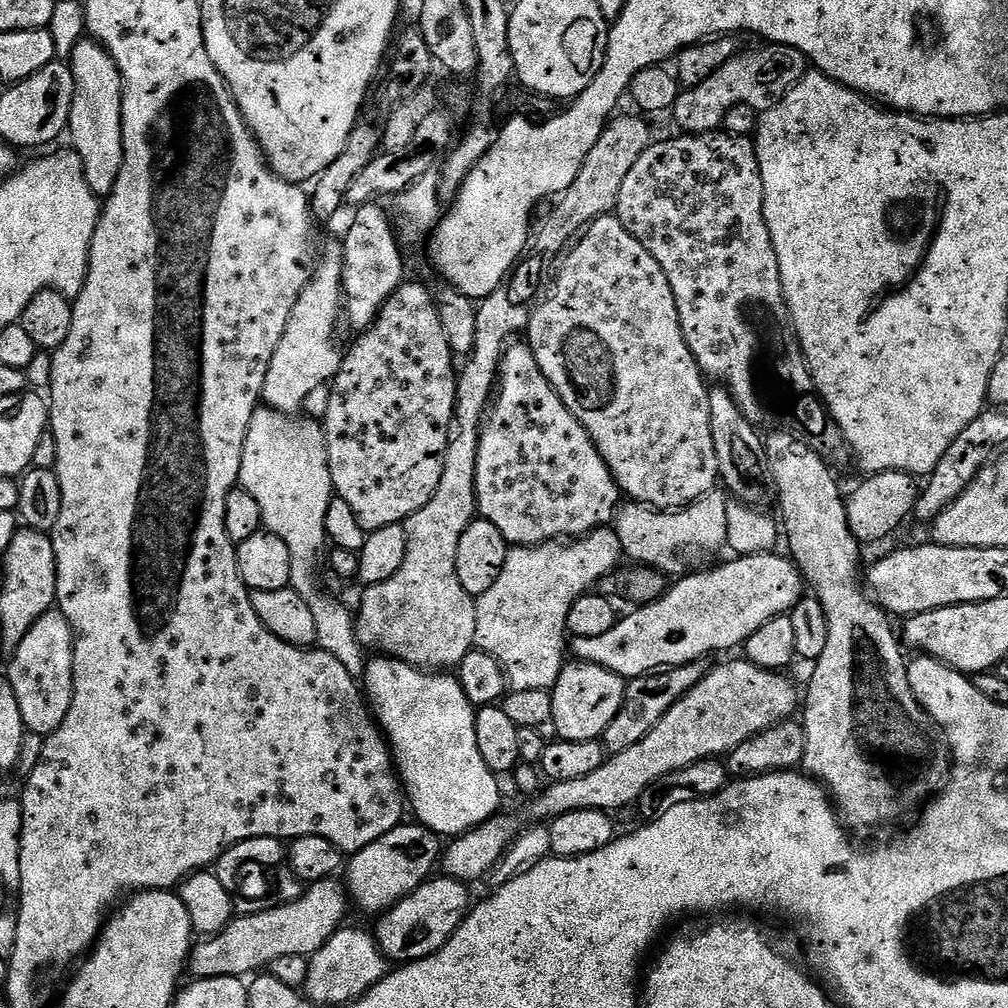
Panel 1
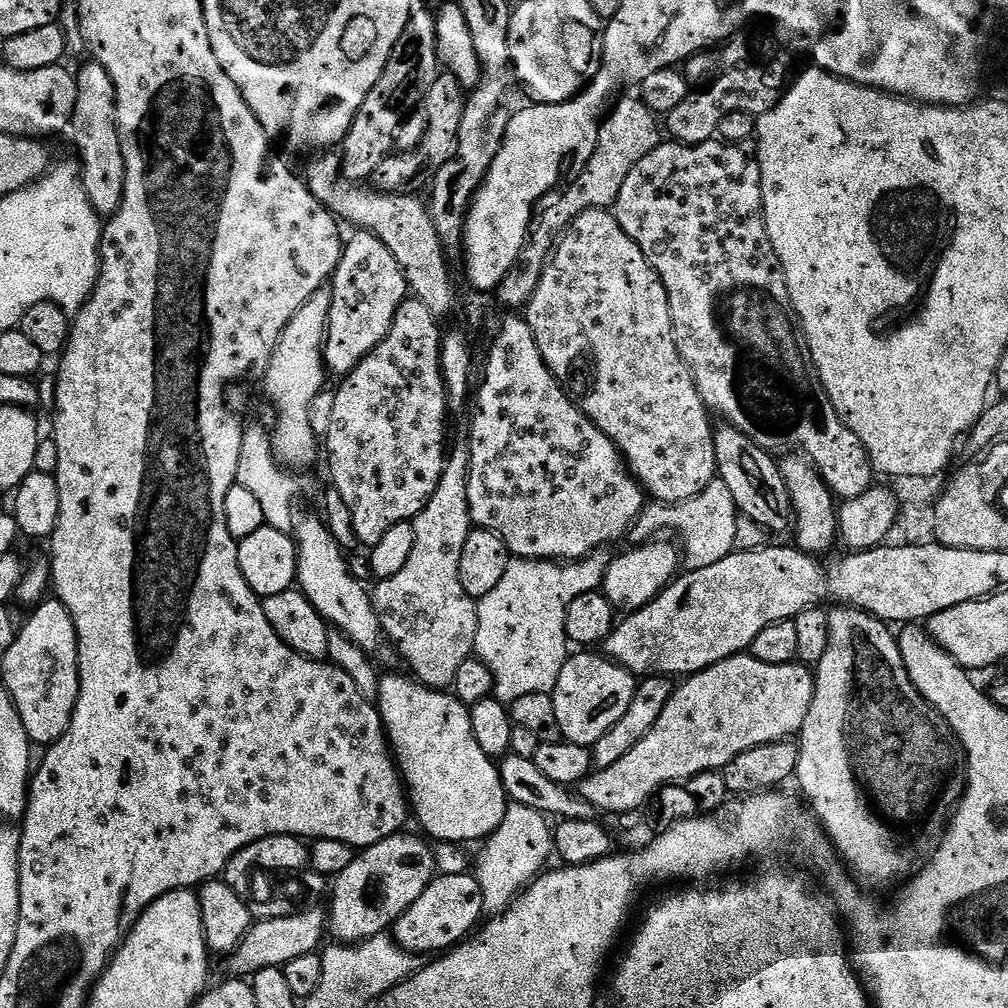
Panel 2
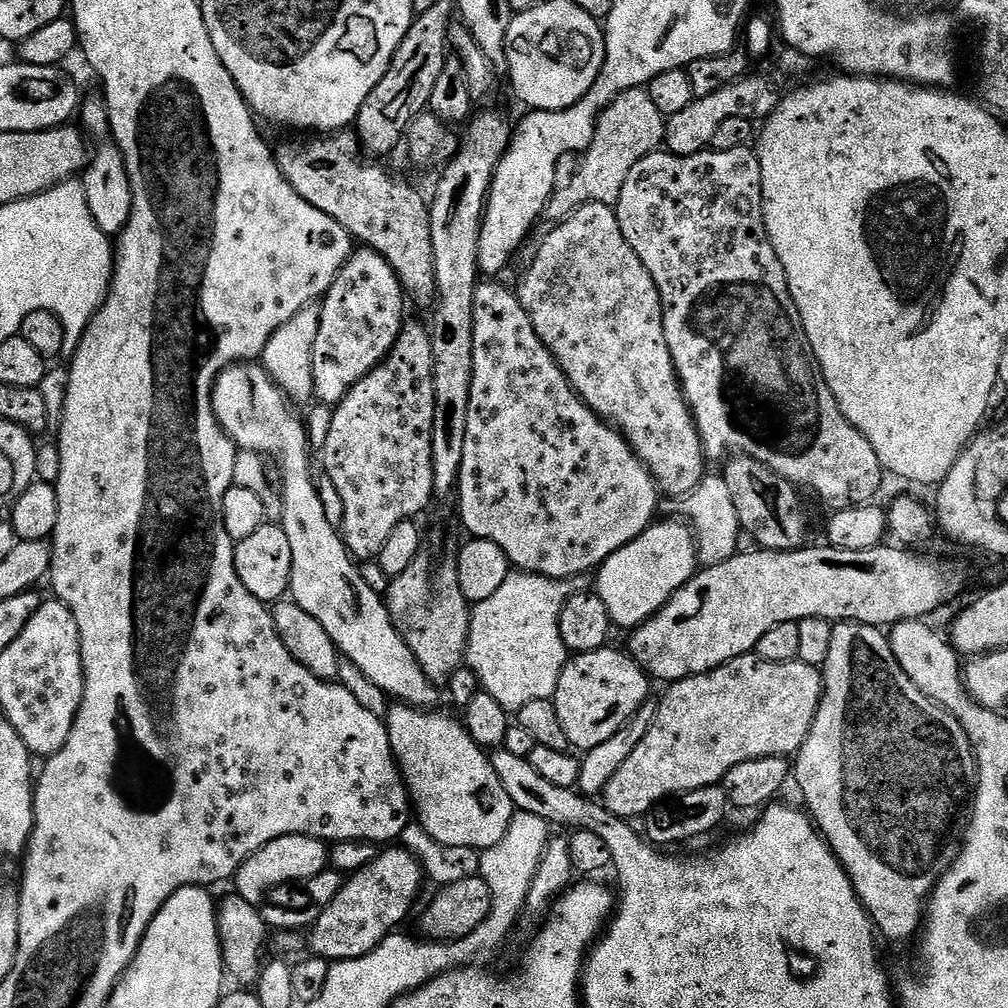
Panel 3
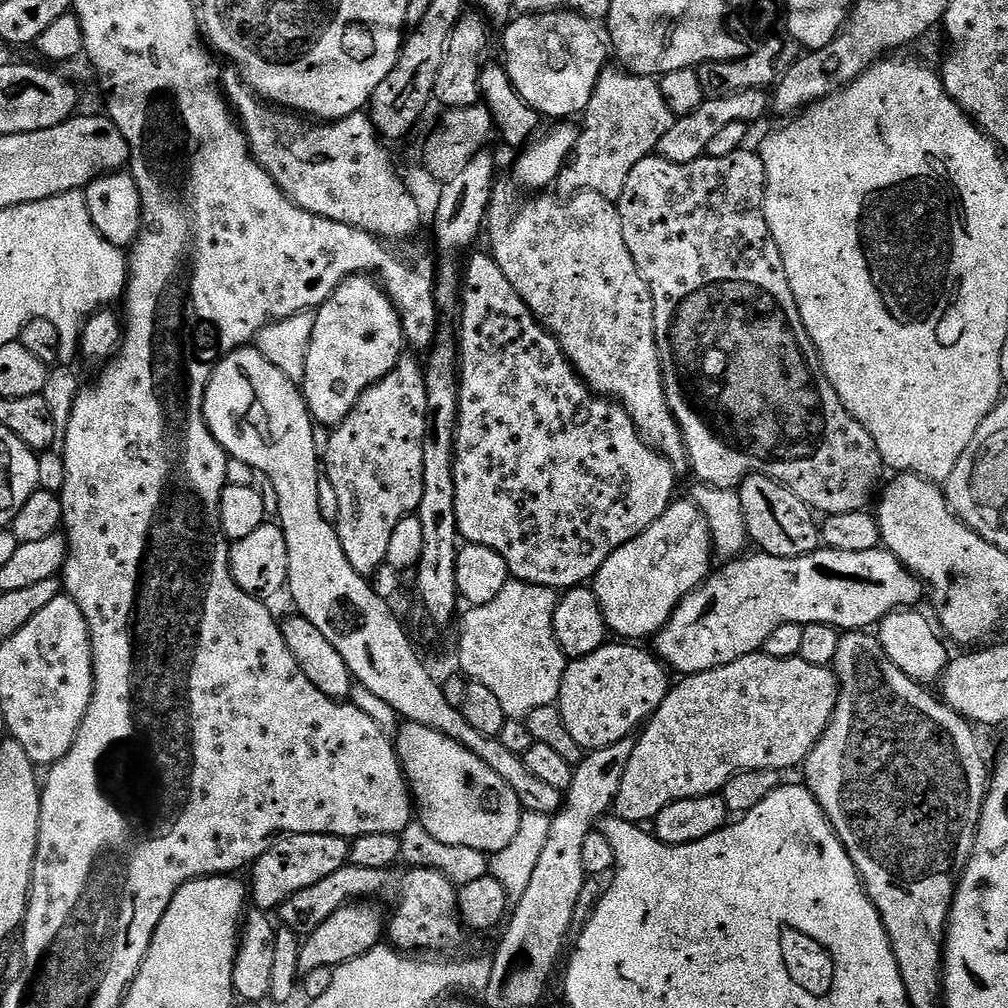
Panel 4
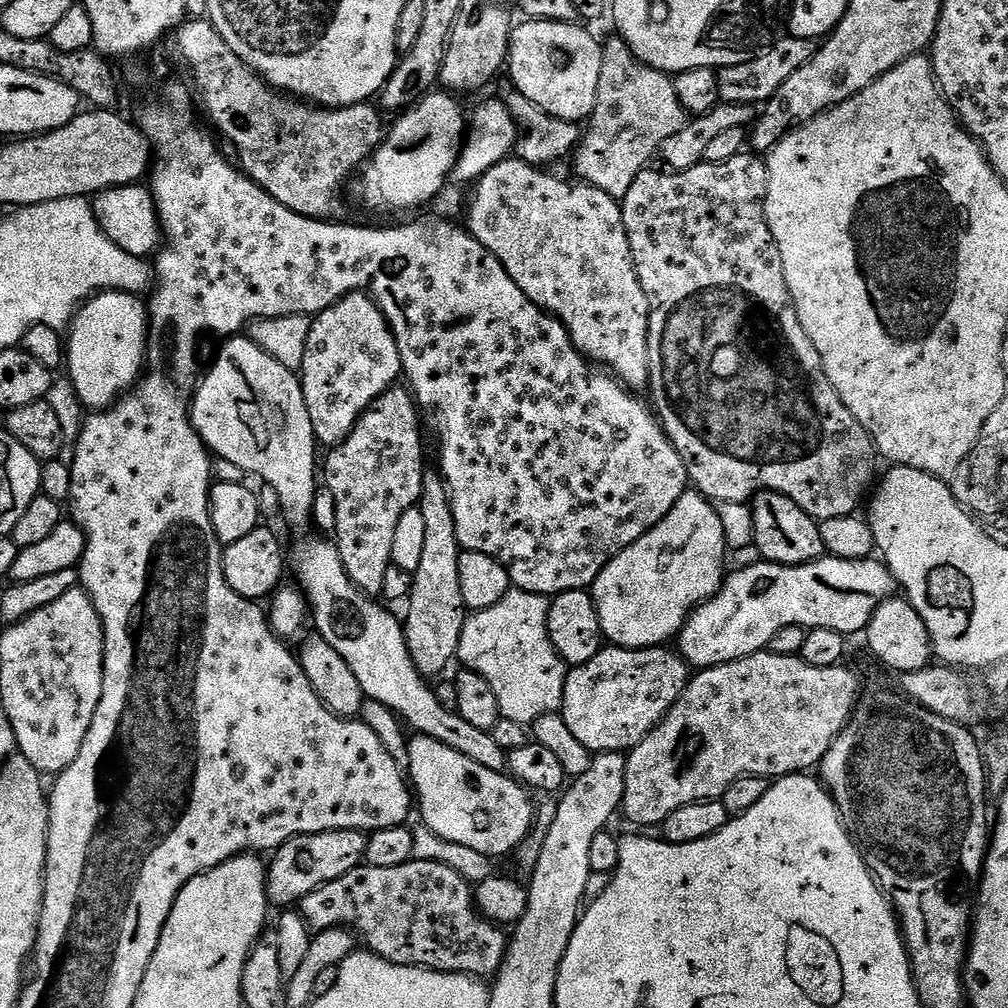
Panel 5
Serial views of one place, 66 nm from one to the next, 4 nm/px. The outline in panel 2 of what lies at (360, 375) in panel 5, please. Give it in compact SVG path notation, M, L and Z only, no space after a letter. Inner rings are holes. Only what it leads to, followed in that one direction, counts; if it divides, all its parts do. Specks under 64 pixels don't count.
M363 230L351 233L353 236L343 241L340 261L332 274L330 291L332 301L330 302L330 314L328 325L324 331L324 366L329 373L332 372L336 378L343 378L362 362L362 358L372 352L374 346L386 336L394 320L394 314L404 303L409 295L408 283L398 266L394 262L394 254L386 250L384 243L374 234Z

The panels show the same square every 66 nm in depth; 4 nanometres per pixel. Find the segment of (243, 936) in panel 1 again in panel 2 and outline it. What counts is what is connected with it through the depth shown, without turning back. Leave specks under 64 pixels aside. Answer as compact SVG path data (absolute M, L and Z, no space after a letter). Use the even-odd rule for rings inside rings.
M323 907L308 908L305 912L296 910L291 916L255 921L226 961L232 967L233 977L251 978L267 968L283 969L284 965L294 962L294 958L316 952L325 943L324 936L326 940L326 912Z

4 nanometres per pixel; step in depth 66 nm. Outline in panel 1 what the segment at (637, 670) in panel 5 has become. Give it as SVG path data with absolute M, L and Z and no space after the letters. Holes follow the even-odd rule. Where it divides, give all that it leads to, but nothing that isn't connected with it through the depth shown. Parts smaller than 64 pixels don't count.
M577 659L565 663L564 669L558 674L558 682L550 690L554 702L554 726L557 737L574 742L600 740L606 726L610 726L618 710L622 710L625 687L625 677L602 666Z

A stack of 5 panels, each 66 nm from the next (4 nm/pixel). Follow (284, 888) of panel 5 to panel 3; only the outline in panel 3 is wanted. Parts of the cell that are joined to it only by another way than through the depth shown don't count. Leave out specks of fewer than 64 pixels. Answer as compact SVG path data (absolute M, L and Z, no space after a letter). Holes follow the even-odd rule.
M290 834L282 838L274 838L274 842L266 842L262 850L250 854L246 862L240 864L234 877L235 895L246 898L246 902L257 906L263 905L269 898L268 892L280 888L283 884L307 882L312 877L322 874L330 864L330 848L325 841L313 836Z

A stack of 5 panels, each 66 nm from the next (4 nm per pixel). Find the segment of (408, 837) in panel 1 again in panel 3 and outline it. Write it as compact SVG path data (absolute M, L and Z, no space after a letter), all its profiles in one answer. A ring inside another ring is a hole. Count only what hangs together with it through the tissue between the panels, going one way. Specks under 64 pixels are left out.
M388 846L377 851L370 863L345 879L338 894L316 917L310 928L312 937L306 940L307 947L312 947L311 955L335 962L370 954L370 950L401 927L420 892L420 883L425 880L424 869L407 849Z

